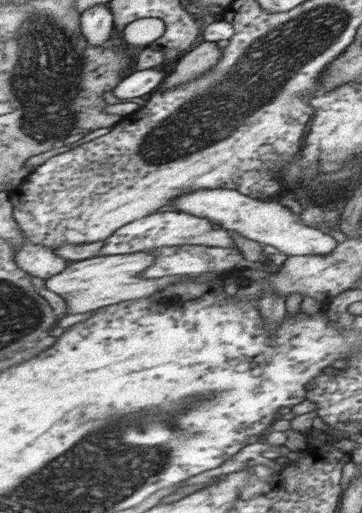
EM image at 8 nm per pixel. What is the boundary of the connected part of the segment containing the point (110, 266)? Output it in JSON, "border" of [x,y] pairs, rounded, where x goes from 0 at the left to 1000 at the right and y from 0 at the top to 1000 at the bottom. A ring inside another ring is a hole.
{"border":[[[384,489],[378,493],[312,495],[232,505],[227,511],[196,511],[169,532],[149,536],[124,548],[124,563],[160,573],[182,591],[171,612],[213,614],[213,610],[246,610],[296,595],[318,595],[334,587],[362,583],[395,583],[412,579],[445,563],[456,563],[467,552],[494,548],[494,540],[461,540],[461,544],[378,544],[384,532],[395,532],[406,520],[428,513],[420,489]]]}

